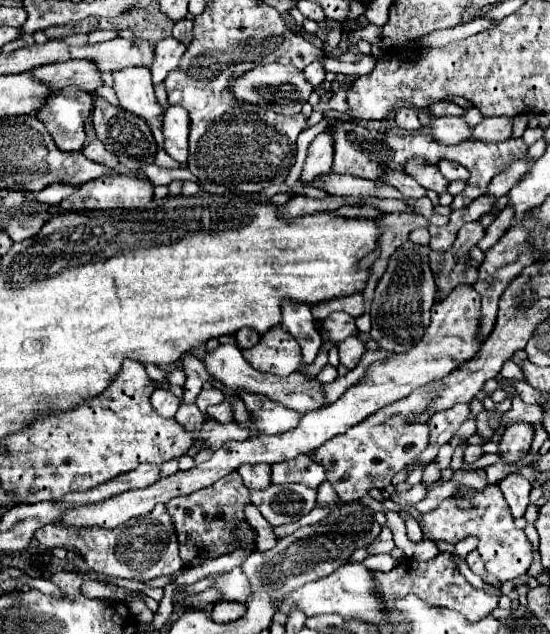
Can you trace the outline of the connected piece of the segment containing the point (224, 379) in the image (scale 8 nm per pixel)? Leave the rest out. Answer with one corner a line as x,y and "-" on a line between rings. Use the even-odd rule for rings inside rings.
221,345
217,351
213,353
205,353
201,359
207,367
207,371
219,379
221,383
225,383
229,389
237,391
237,389
247,389
253,393
261,393
267,395
269,399
283,403
285,407
291,407
295,411
309,413
309,411
317,411
325,405
325,393
323,393
323,385
317,379
309,379
303,373
295,371
289,377
279,377
279,375
269,375
269,373
261,373
257,369
253,369
241,355
241,349
237,345

